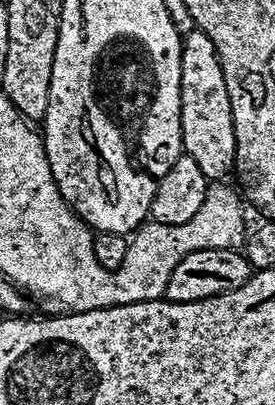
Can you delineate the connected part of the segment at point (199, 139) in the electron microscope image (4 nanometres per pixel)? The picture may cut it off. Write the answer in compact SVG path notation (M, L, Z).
M192 28L189 33L183 34L184 50L182 51L182 127L183 152L198 168L202 175L210 179L227 178L227 173L233 172L236 164L236 136L234 135L234 115L230 107L230 91L226 91L226 75L222 71L222 63L210 35L206 35L201 29Z

